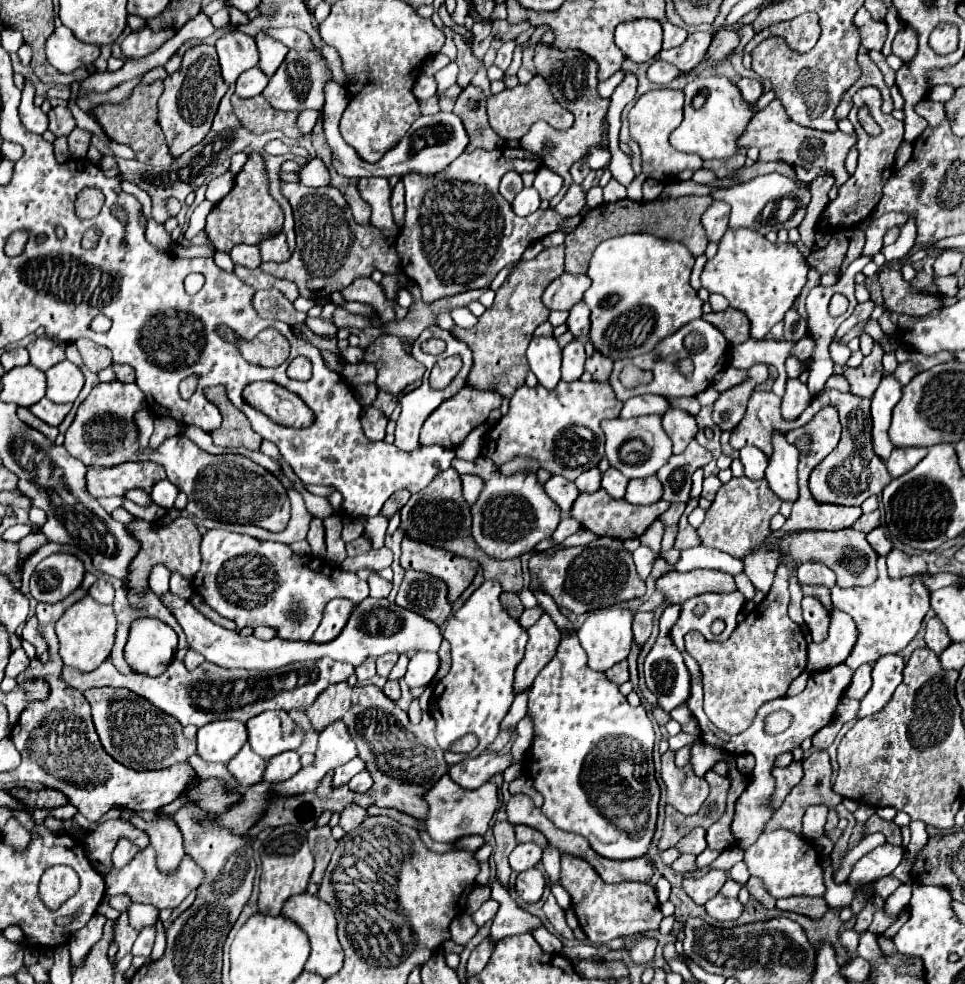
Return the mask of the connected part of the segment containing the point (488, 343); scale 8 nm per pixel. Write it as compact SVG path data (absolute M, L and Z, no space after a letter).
M553 246L553 248L545 248L537 258L525 262L521 260L509 274L509 278L503 282L503 286L497 290L495 294L495 302L489 310L479 316L477 324L473 328L451 328L451 334L465 342L471 350L473 350L473 366L467 378L467 386L475 388L475 390L493 390L497 394L501 394L503 398L511 400L515 390L521 388L525 384L525 376L529 372L529 364L527 364L527 356L525 350L533 338L533 332L539 324L543 324L549 318L549 310L545 308L545 304L541 302L541 294L545 292L545 286L549 286L549 282L553 282L555 278L559 278L563 274L563 246Z

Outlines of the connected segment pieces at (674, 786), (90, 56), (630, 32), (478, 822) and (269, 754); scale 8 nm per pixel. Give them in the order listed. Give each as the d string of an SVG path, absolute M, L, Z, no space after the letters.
M667 750L661 758L661 776L667 786L667 802L673 804L685 816L697 814L701 804L709 796L709 784L705 782L705 778L695 776L691 766L677 768L673 760L675 754L671 750Z
M65 26L57 28L47 40L47 60L61 72L73 72L79 66L93 64L99 56L99 46L79 42Z
M633 20L615 30L617 48L633 62L649 62L661 50L663 30L657 20Z
M447 774L433 786L433 790L425 796L429 804L429 816L425 820L427 832L437 842L455 842L463 836L479 834L483 836L489 830L489 820L493 818L499 798L497 798L497 784L487 782L477 790L465 790L457 786Z
M261 712L259 716L255 716L247 722L247 730L249 730L251 748L265 760L269 760L281 752L287 752L287 750L297 750L305 740L301 726L287 712Z

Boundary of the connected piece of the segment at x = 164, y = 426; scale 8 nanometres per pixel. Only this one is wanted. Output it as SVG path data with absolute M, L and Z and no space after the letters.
M157 416L155 418L155 430L153 430L153 436L151 436L151 446L157 448L163 440L171 438L171 436L177 436L181 432L181 426L169 418L169 416Z

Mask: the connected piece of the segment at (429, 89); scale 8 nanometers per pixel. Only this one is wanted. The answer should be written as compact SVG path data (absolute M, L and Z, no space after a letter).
M421 74L419 80L413 84L413 94L415 94L417 100L427 100L427 98L435 96L435 94L437 94L437 84L435 84L435 80L433 80L431 76Z

